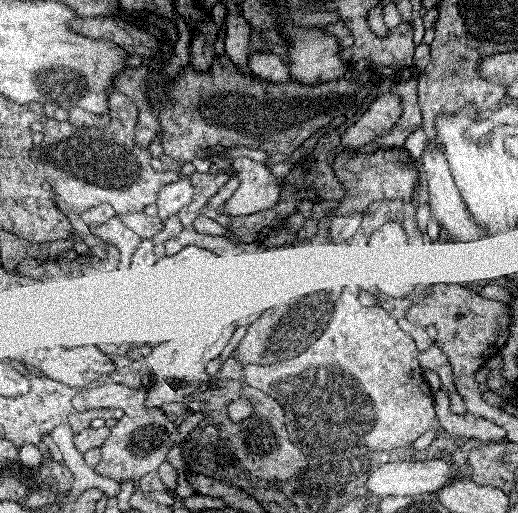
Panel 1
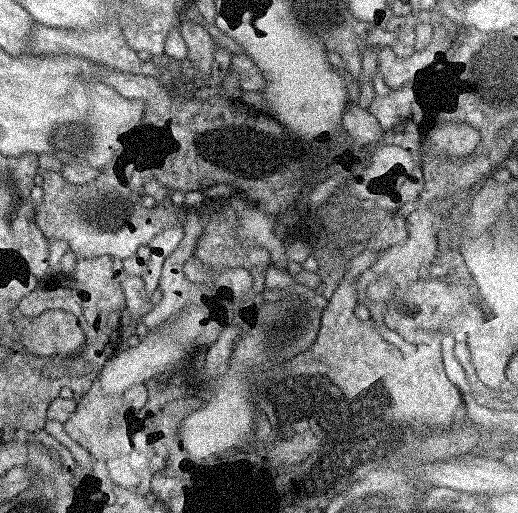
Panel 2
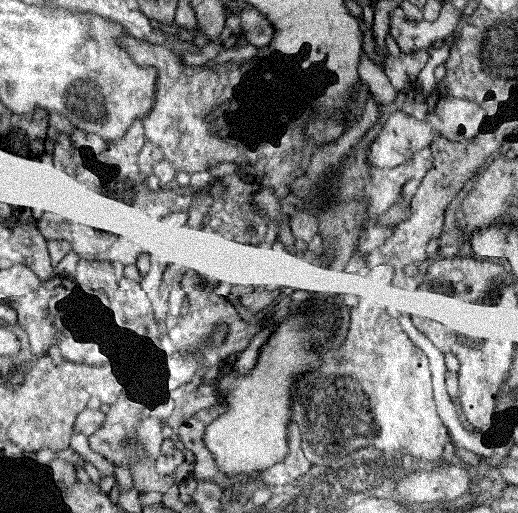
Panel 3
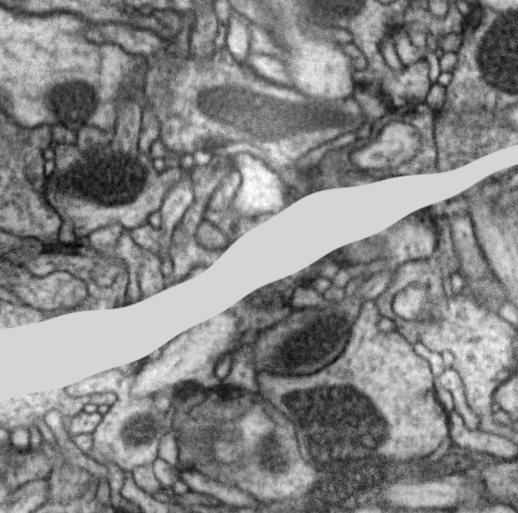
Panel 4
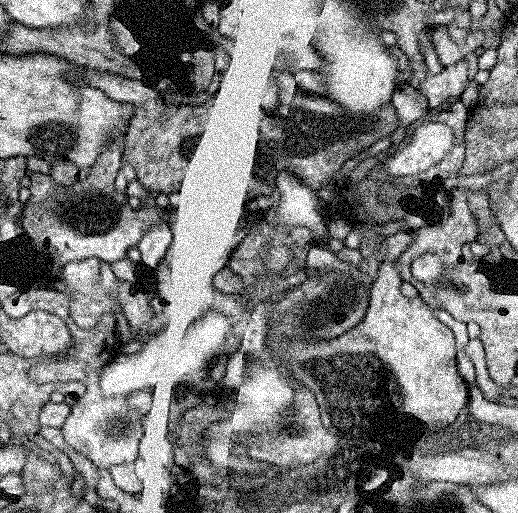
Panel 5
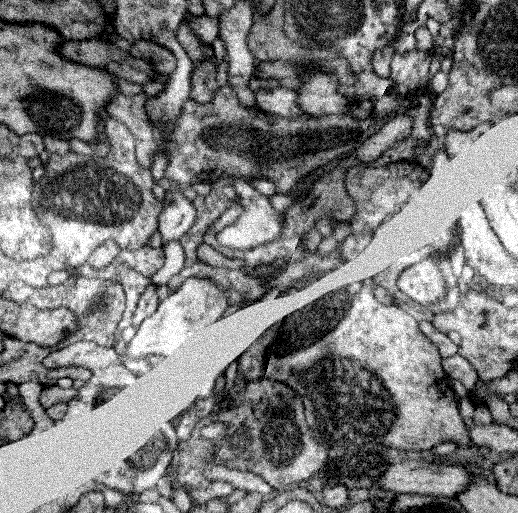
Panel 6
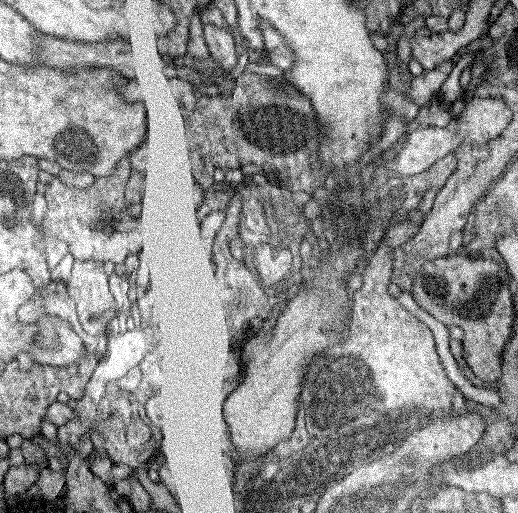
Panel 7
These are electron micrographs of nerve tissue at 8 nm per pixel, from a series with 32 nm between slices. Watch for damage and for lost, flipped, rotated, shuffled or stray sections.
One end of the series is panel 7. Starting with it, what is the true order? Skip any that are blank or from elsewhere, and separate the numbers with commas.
7, 3, 2, 5, 4, 1, 6

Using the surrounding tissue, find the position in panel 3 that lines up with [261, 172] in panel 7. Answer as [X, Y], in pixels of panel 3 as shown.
[233, 171]

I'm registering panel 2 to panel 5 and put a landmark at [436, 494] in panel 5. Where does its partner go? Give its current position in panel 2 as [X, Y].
[436, 500]

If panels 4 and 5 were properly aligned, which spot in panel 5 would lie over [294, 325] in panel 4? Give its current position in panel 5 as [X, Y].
[310, 289]

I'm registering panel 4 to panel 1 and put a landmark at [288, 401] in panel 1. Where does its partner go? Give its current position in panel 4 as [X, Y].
[302, 418]

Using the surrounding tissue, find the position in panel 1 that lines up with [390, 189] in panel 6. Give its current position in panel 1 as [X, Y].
[377, 174]

